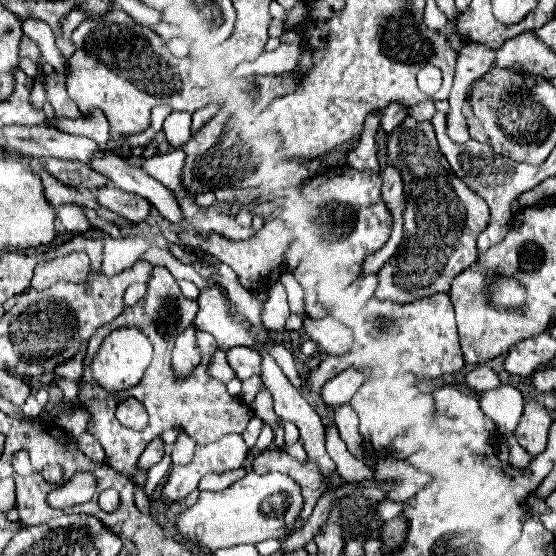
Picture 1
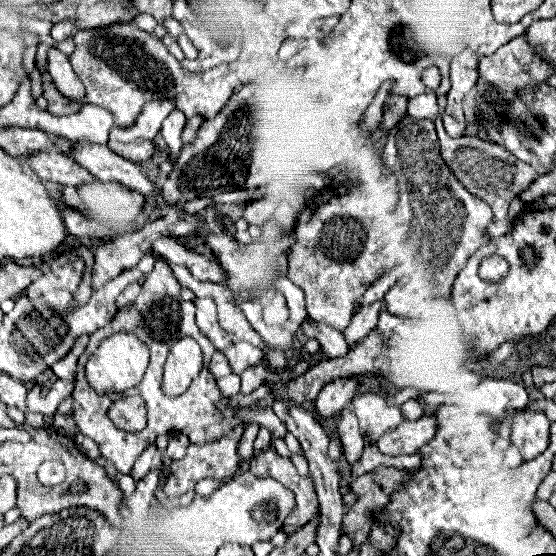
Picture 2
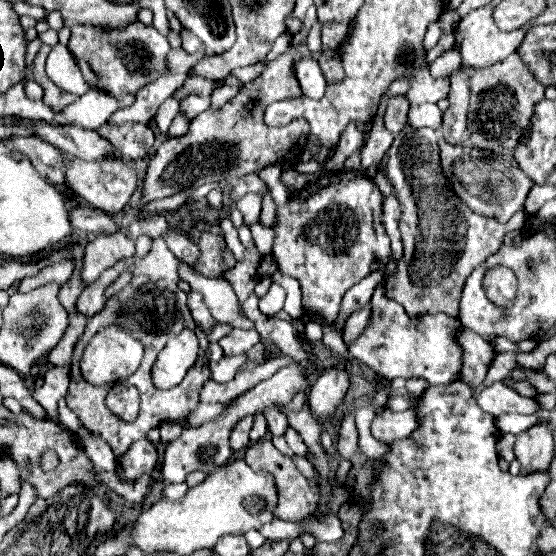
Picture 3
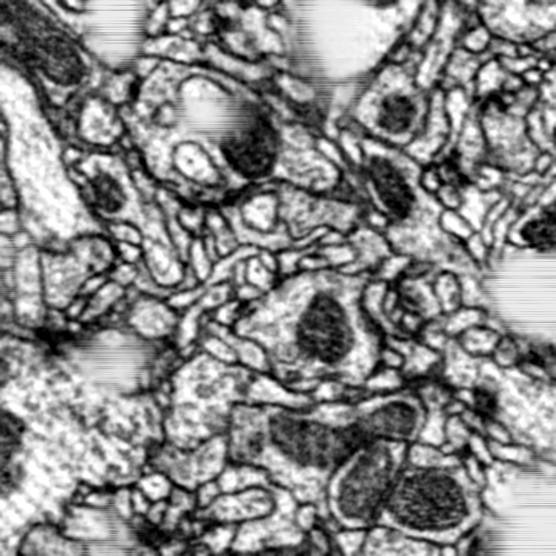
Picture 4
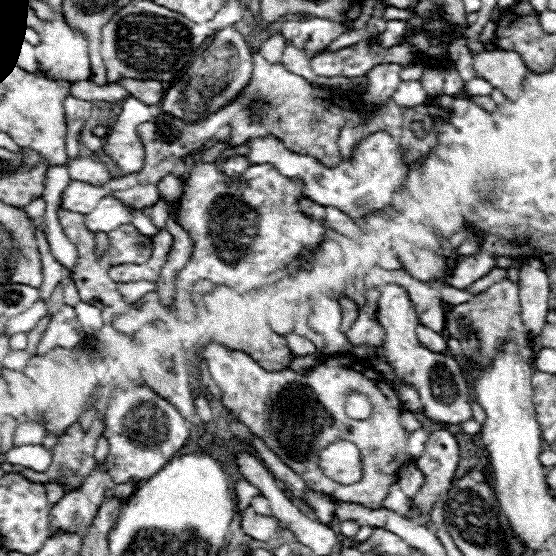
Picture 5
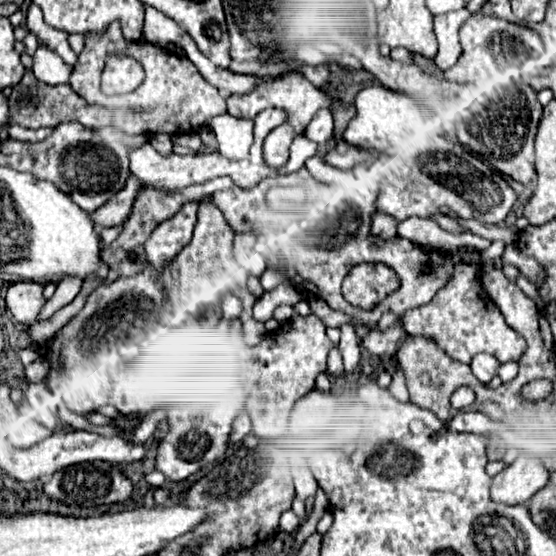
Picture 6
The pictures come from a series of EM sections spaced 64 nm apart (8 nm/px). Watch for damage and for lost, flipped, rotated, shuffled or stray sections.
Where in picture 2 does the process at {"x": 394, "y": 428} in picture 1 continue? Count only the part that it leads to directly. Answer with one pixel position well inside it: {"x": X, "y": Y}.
{"x": 372, "y": 410}

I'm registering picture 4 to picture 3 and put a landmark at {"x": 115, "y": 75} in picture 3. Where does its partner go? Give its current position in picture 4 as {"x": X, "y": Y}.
{"x": 489, "y": 125}

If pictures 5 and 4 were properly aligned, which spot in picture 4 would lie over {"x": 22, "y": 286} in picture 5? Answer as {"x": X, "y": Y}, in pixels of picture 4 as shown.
{"x": 524, "y": 243}

